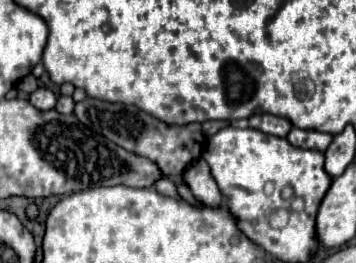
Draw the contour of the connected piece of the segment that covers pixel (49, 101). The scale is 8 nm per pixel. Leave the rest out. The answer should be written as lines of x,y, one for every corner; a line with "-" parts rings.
40,87
40,89
36,89
34,93
30,93
30,99
28,99
36,109
42,109
42,111
48,111
48,109
54,109
54,105
56,105
56,97
54,97
54,93
50,91
50,89
44,89
44,87

